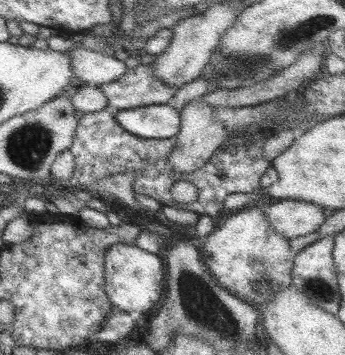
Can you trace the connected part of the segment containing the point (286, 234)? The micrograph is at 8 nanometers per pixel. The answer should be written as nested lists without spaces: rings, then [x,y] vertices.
[[[279,200],[264,209],[270,228],[287,240],[316,232],[327,213],[323,207],[298,200]]]

